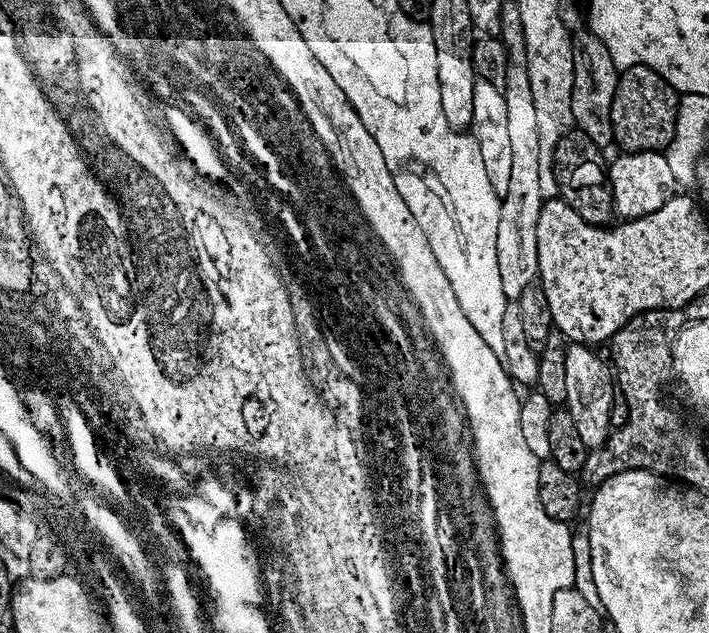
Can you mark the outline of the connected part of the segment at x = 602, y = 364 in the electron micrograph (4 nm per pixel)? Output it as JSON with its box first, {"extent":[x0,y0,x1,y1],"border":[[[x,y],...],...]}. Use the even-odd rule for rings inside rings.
{"extent":[564,343,614,450],"border":[[[569,343],[566,347],[566,398],[564,404],[570,418],[574,418],[574,427],[577,428],[582,442],[586,442],[589,450],[602,447],[608,441],[610,429],[613,427],[614,372],[609,361],[605,357],[604,361],[596,352],[599,351],[587,344]]]}

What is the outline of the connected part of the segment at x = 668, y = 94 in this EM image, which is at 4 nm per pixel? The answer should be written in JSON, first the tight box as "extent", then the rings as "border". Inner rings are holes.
{"extent":[611,64,680,152],"border":[[[639,64],[623,69],[611,103],[612,137],[624,152],[665,151],[677,128],[680,94],[654,69]]]}

